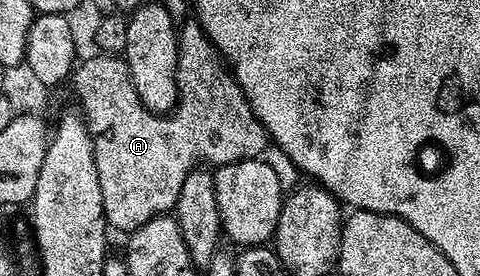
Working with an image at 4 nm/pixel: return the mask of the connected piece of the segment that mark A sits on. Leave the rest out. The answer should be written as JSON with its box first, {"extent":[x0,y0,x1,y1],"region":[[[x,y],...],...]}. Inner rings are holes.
{"extent":[76,20,270,231],"region":[[[189,20],[179,29],[179,100],[173,112],[168,115],[152,113],[141,102],[124,56],[98,52],[97,57],[89,57],[85,62],[82,60],[76,66],[77,101],[81,104],[80,112],[93,137],[93,154],[99,171],[99,187],[103,191],[105,219],[112,228],[114,225],[117,229],[132,231],[143,227],[143,223],[151,219],[176,210],[183,183],[193,169],[202,163],[209,167],[220,167],[236,161],[256,161],[264,158],[270,148],[270,135],[255,115],[255,111],[251,111],[251,103],[245,98],[237,80],[233,78],[232,68],[205,34],[205,28],[201,26],[200,21]]]}

